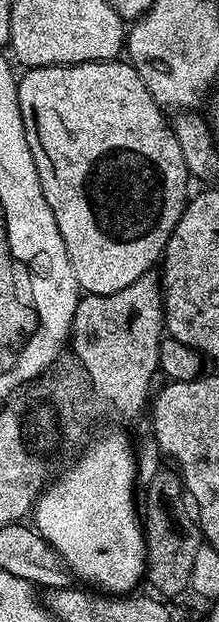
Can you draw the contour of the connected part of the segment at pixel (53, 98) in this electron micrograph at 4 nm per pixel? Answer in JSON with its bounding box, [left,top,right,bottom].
[18,61,188,294]

